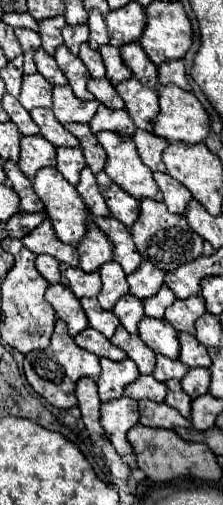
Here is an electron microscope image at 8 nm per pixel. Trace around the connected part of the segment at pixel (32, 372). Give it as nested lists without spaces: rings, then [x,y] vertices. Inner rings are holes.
[[[56,320],[52,338],[50,338],[50,346],[44,350],[34,350],[30,354],[26,354],[24,358],[24,374],[28,384],[40,394],[44,396],[52,406],[56,408],[72,408],[76,406],[76,396],[74,396],[74,388],[76,382],[84,376],[100,376],[100,358],[92,356],[92,352],[80,348],[74,338],[68,334],[66,324],[62,320]]]

